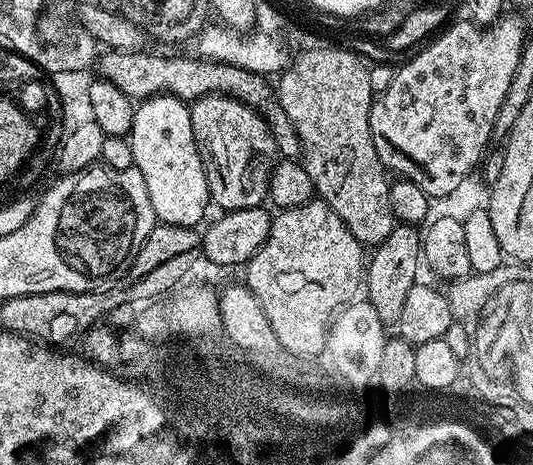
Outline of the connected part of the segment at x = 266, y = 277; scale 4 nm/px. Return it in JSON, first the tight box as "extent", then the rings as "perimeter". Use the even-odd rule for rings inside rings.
{"extent":[246,198,366,358],"perimeter":[[[313,198],[307,200],[302,206],[294,206],[277,211],[272,217],[272,225],[270,226],[270,234],[266,238],[266,242],[258,250],[258,254],[254,254],[254,258],[249,260],[246,265],[248,277],[246,283],[249,290],[258,298],[258,302],[262,306],[262,310],[266,314],[266,318],[270,322],[270,326],[274,326],[274,334],[278,334],[278,342],[290,354],[301,358],[313,358],[325,351],[328,343],[328,329],[336,313],[345,305],[350,304],[357,299],[358,293],[361,291],[362,281],[366,276],[366,248],[358,242],[358,238],[354,238],[354,234],[350,234],[350,230],[346,230],[346,222],[342,222],[342,218],[338,218],[338,214],[334,214],[334,210],[330,210],[330,206],[326,201]]]}

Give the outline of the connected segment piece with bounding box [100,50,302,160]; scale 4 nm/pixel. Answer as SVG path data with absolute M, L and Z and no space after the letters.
M150 50L105 51L100 62L103 79L111 81L133 100L148 99L161 94L174 95L185 102L207 95L232 96L261 113L268 129L274 135L276 151L283 159L296 160L301 157L301 140L290 118L282 110L280 101L276 99L273 85L268 84L269 79L265 75L244 70L242 67L230 66L229 63L216 63L213 60L205 60L203 57L190 54L189 56L160 56L150 52Z

